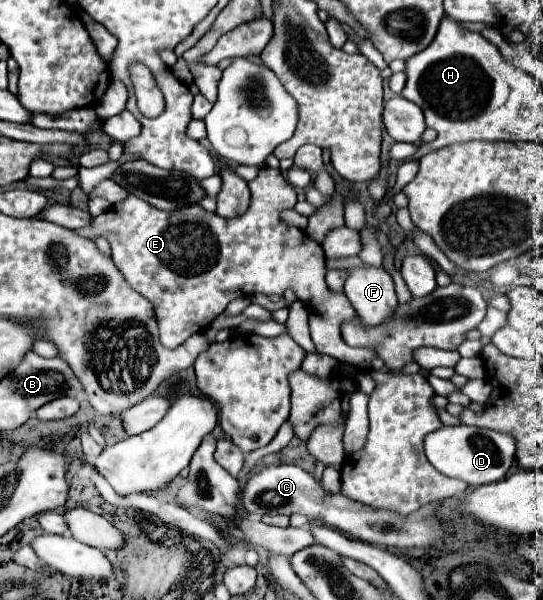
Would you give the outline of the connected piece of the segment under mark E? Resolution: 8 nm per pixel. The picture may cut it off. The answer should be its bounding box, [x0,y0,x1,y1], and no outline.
[82,167,374,369]

